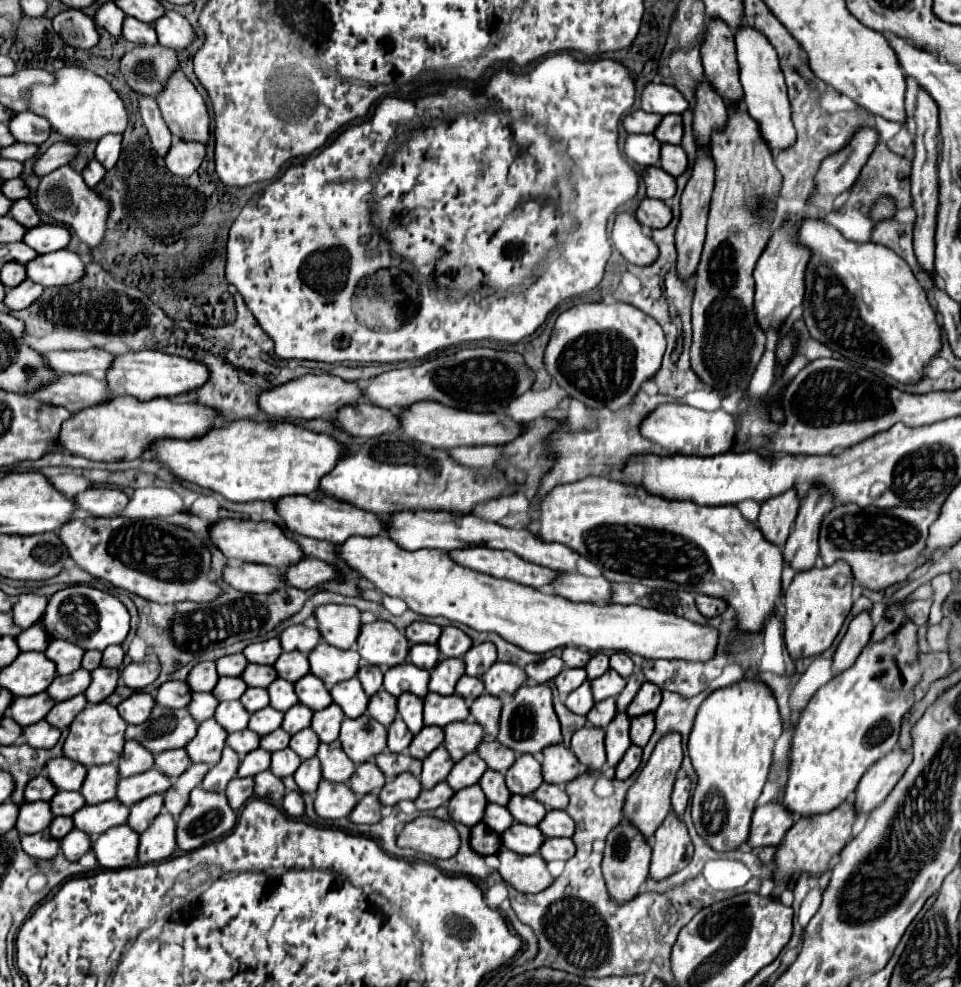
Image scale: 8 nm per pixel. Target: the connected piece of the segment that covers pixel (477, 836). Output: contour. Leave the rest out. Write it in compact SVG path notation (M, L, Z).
M477 823L471 827L471 849L479 855L493 855L499 851L499 833L491 831L485 823Z

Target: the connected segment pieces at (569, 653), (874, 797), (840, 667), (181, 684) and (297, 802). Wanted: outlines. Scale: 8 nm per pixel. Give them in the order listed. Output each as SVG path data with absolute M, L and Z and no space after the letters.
M565 647L561 659L565 661L567 667L585 667L587 661L591 659L591 655L583 649L577 649L577 647Z
M895 747L887 753L867 775L863 775L863 783L855 789L855 813L869 815L895 787L897 779L905 773L907 765L911 763L911 753Z
M859 613L851 623L849 629L845 633L845 637L841 639L835 655L833 655L833 675L843 673L845 669L849 669L855 659L859 657L859 653L863 651L863 647L867 647L871 639L871 617L869 613Z
M165 681L155 695L155 703L169 709L187 707L189 699L191 699L191 689L185 681Z
M289 791L289 793L283 797L283 809L285 809L287 815L291 815L291 817L301 817L303 811L305 811L301 793L297 793L297 791Z

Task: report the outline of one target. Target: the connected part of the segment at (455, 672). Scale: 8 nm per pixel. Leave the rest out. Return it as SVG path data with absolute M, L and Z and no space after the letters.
M441 659L433 669L431 669L431 683L429 691L441 693L441 695L451 695L455 691L457 679L465 673L465 663L463 659Z

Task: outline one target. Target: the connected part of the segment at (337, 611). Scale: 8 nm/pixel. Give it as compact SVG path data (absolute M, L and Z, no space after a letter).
M319 605L313 613L321 639L339 649L351 649L359 635L359 609L347 605Z

